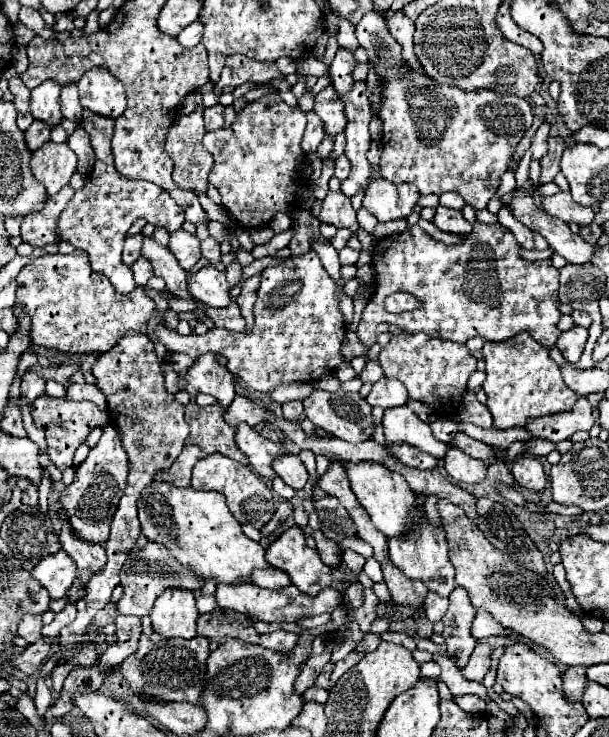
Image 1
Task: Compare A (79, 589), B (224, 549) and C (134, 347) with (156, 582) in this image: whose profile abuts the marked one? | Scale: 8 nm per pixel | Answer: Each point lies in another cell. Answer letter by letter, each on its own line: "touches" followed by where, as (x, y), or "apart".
A: apart
B: touches (177, 559)
C: touches (121, 567)

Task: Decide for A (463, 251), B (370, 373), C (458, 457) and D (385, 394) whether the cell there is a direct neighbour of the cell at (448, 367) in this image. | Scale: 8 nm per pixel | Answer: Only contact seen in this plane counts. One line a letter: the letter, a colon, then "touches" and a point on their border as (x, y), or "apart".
A: touches (434, 336)
B: touches (381, 367)
C: apart
D: touches (401, 382)

